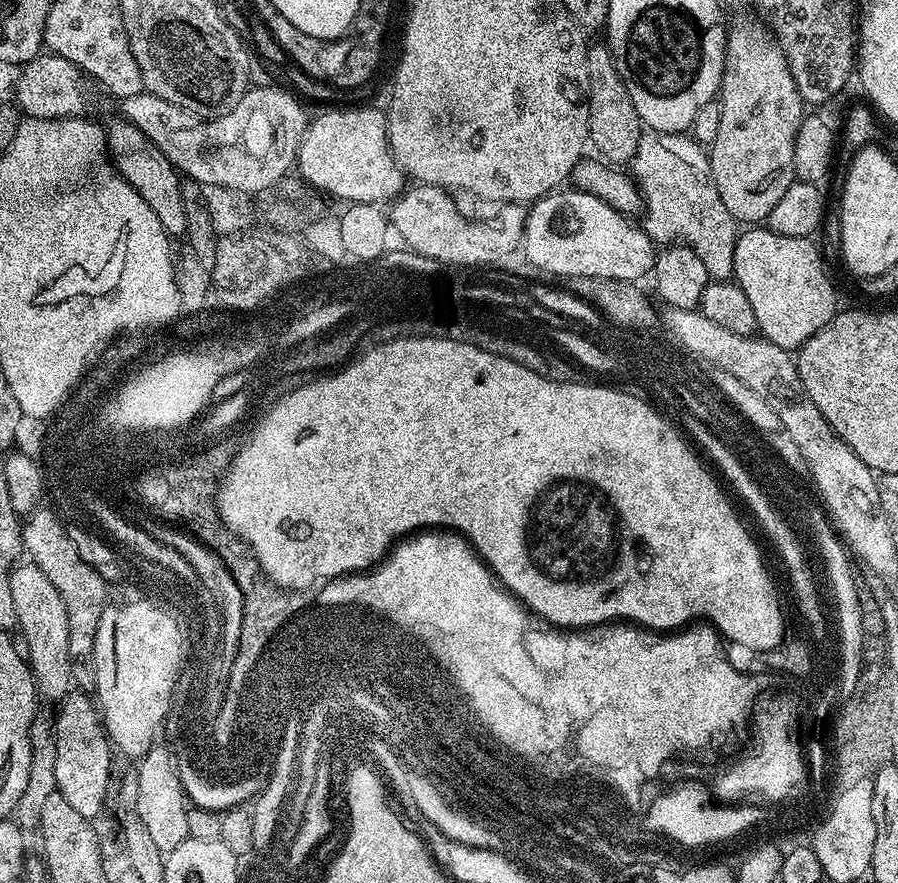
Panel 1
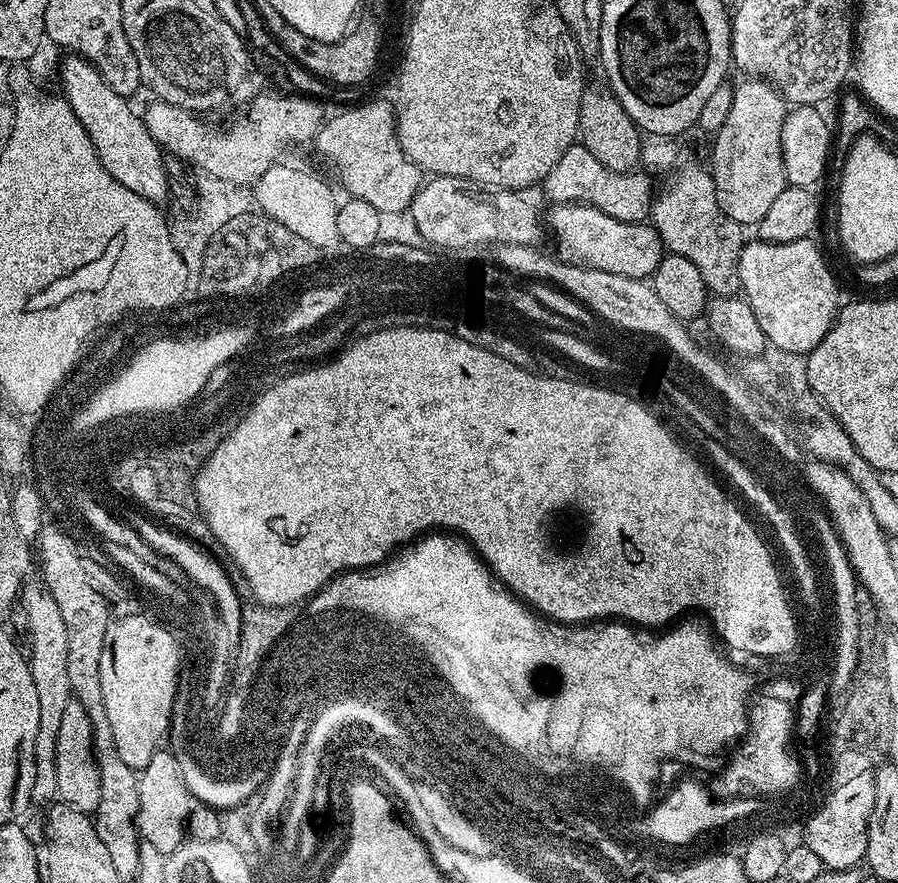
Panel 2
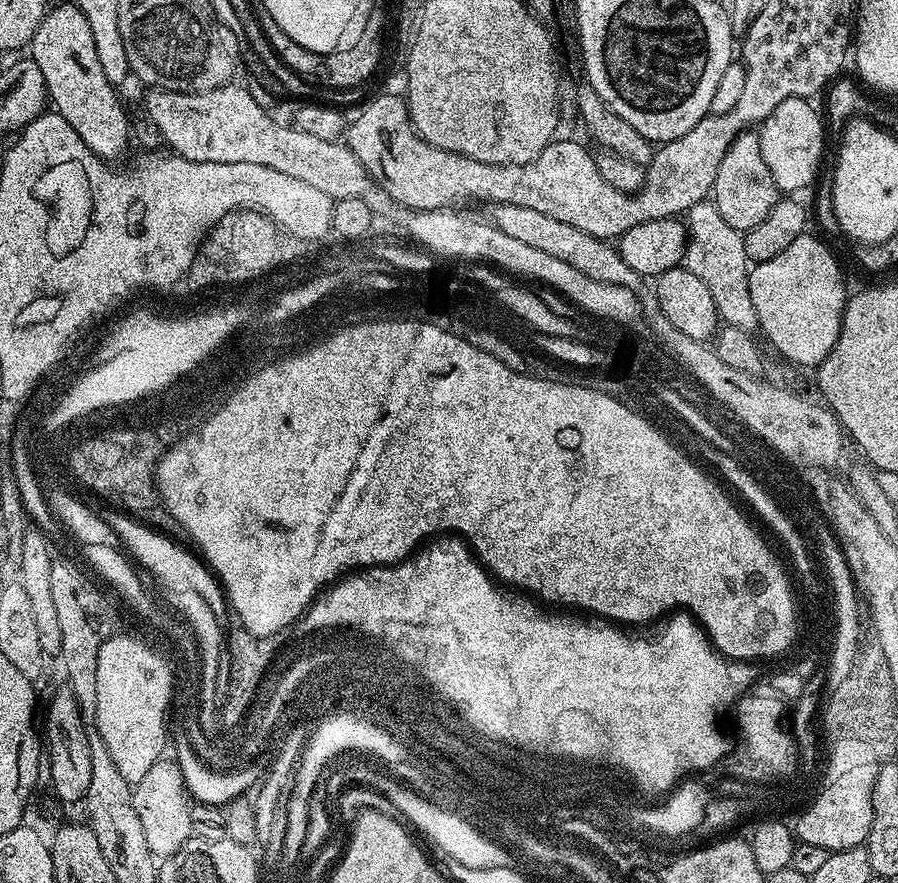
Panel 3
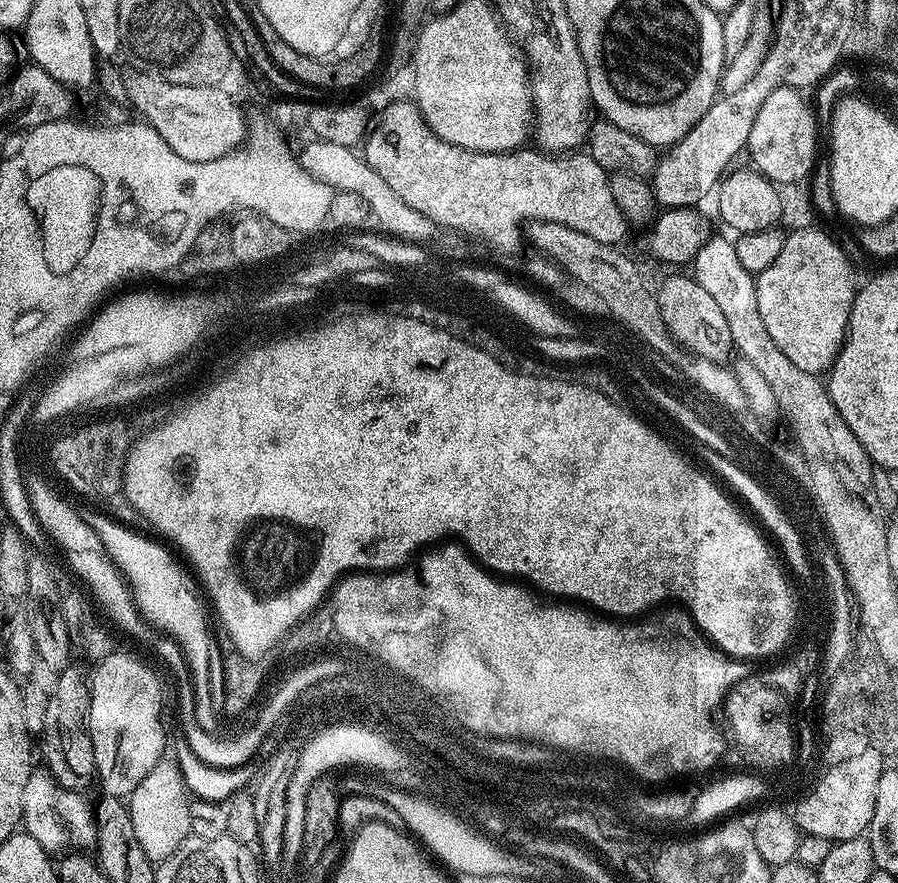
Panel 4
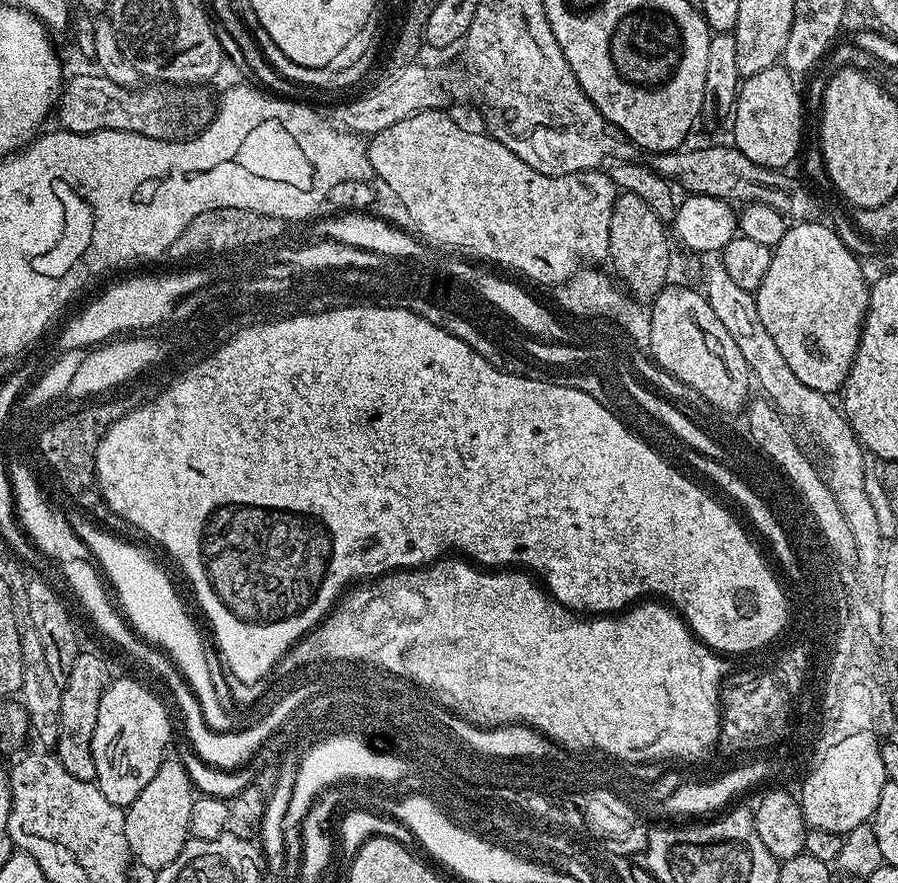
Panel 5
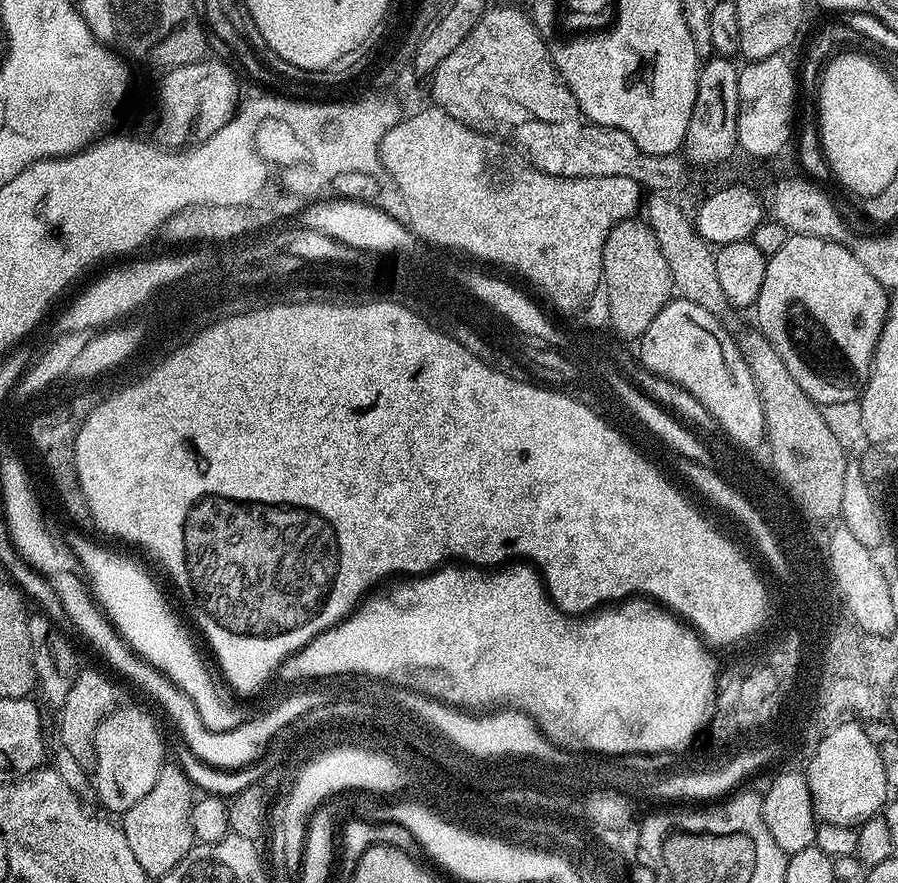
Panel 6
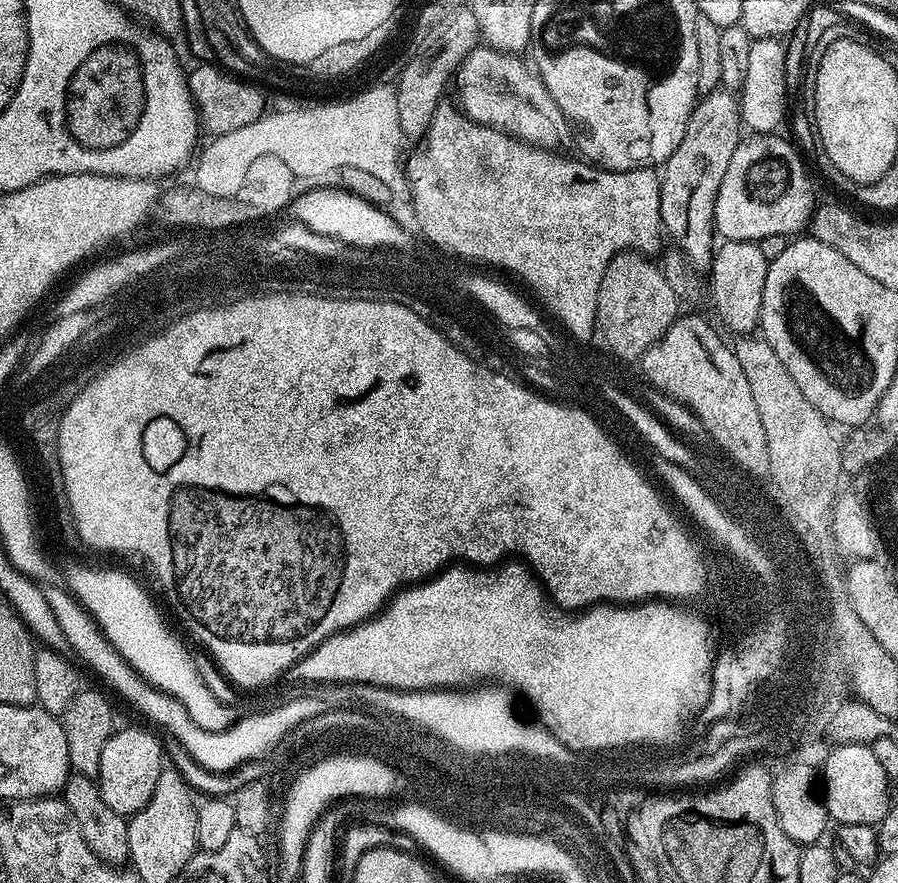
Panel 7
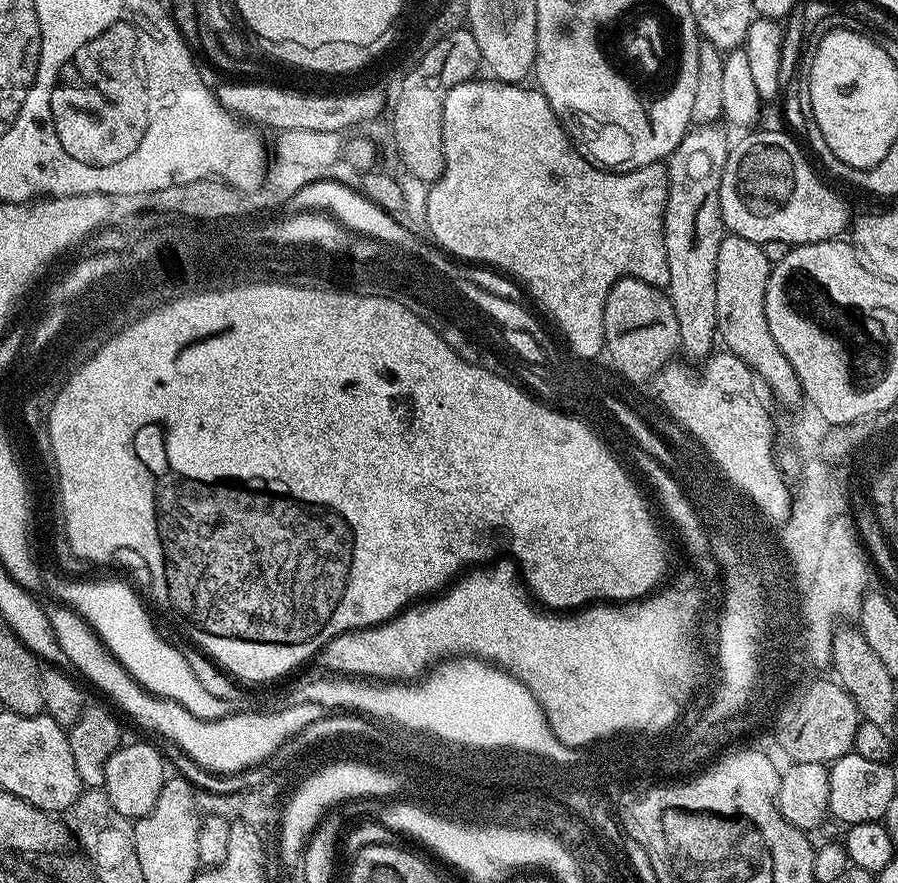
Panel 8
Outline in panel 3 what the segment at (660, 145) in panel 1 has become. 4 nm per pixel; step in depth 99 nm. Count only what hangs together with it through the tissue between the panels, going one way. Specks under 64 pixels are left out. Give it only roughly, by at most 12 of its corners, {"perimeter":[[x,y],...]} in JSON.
{"perimeter":[[715,203],[687,209],[683,267],[724,324],[755,333],[743,235]]}

